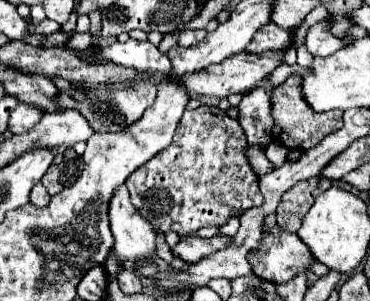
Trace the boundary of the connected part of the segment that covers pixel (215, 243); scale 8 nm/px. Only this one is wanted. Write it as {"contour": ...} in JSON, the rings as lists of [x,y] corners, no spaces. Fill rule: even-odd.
{"contour":[[[184,236],[180,238],[180,244],[174,250],[176,256],[180,256],[186,262],[200,262],[202,258],[224,250],[232,244],[232,236],[214,236],[214,238],[200,238],[200,236]]]}

